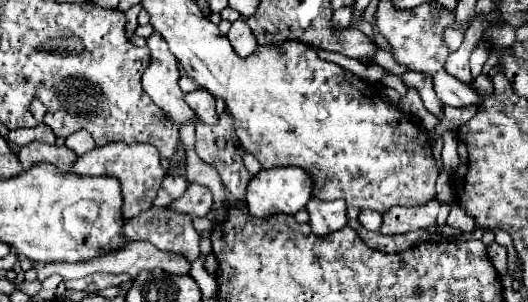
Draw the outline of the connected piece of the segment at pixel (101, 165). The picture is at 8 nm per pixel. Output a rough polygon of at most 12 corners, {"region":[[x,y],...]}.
{"region":[[148,143],[80,155],[78,175],[122,181],[126,219],[152,207],[166,177]]}

